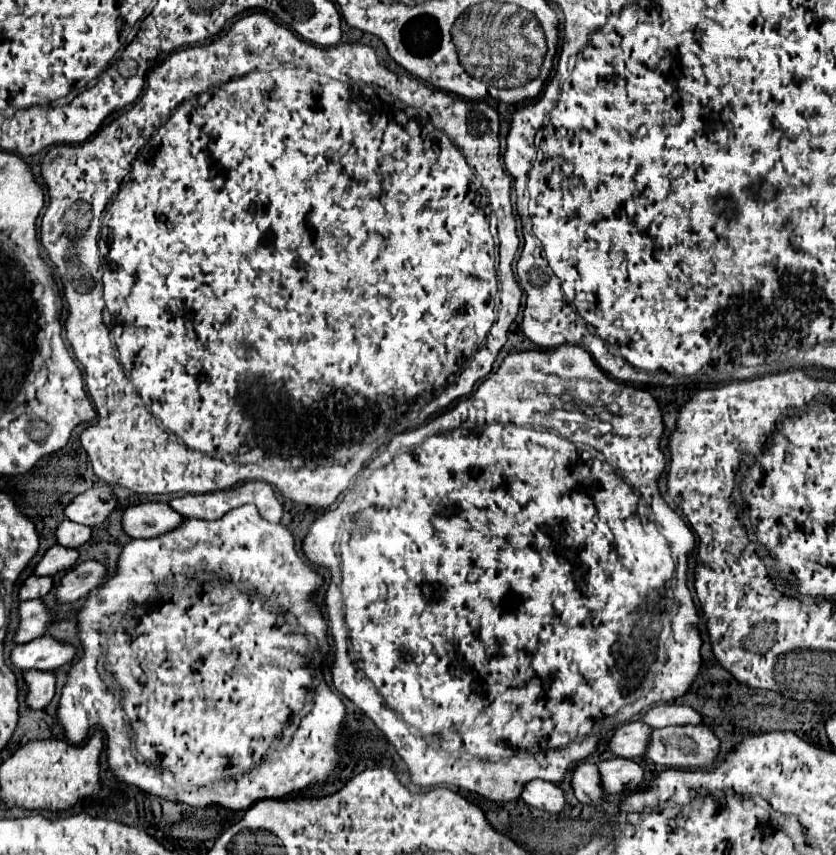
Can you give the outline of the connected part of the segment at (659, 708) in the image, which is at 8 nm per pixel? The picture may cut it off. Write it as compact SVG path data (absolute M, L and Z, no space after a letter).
M655 705L649 711L645 711L639 721L647 723L649 727L667 727L667 725L695 725L701 723L701 715L685 705Z

